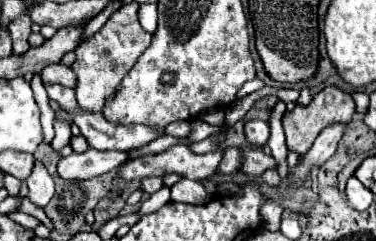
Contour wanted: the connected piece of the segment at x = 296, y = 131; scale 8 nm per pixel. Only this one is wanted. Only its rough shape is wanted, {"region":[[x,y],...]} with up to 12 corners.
{"region":[[324,87],[282,115],[286,147],[306,153],[330,123],[350,123],[354,101]]}

